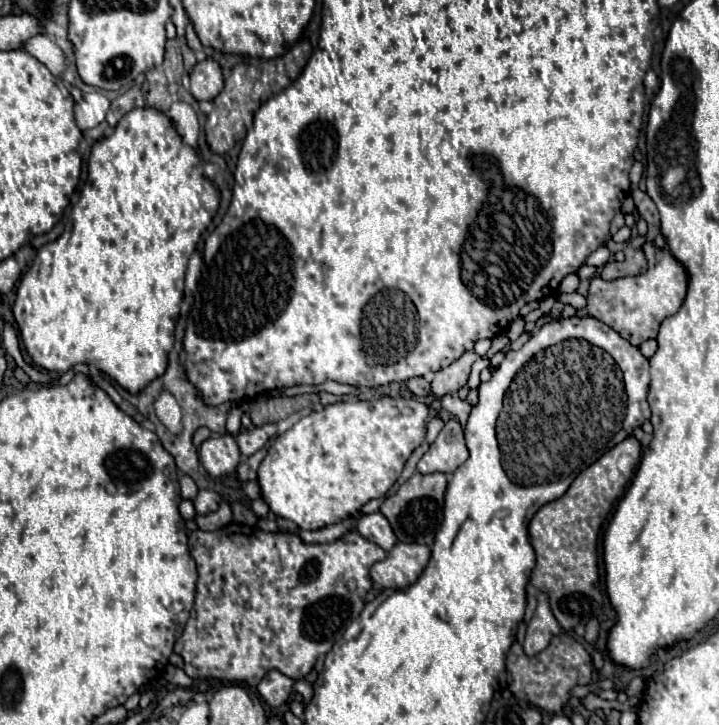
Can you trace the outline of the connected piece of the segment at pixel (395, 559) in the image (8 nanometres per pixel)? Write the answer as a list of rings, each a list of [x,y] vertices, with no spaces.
[[[397,543],[383,561],[371,567],[371,579],[385,589],[405,589],[417,581],[429,561],[429,547],[419,543]]]

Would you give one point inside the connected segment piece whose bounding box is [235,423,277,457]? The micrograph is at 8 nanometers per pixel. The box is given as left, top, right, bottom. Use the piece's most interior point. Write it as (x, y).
(249, 442)

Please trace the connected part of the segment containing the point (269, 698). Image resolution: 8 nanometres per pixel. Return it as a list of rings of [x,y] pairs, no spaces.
[[[269,671],[269,675],[265,675],[261,679],[261,683],[257,685],[261,697],[271,707],[283,705],[291,695],[291,687],[293,687],[293,681],[289,677],[285,677],[285,675],[281,675],[281,671]]]

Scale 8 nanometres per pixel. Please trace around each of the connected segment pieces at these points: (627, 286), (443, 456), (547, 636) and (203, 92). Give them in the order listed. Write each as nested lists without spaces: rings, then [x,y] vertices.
[[[633,189],[631,197],[635,201],[635,207],[639,215],[647,221],[647,243],[643,247],[645,253],[649,253],[649,269],[635,277],[621,277],[615,281],[603,281],[601,277],[593,277],[589,285],[587,295],[587,307],[577,311],[577,315],[591,315],[611,329],[615,329],[623,339],[627,339],[631,345],[639,345],[647,339],[653,339],[659,331],[659,325],[663,319],[675,315],[685,299],[687,293],[687,273],[681,267],[681,263],[669,253],[653,247],[653,237],[659,235],[659,213],[655,203],[649,199],[647,193]]]
[[[449,419],[445,427],[441,429],[435,443],[429,447],[429,451],[421,457],[417,463],[419,473],[453,473],[465,459],[469,457],[469,451],[465,447],[463,429],[457,423],[457,419]]]
[[[539,591],[537,601],[539,601],[537,609],[535,609],[531,623],[527,625],[527,635],[525,635],[525,643],[523,643],[523,649],[527,655],[537,655],[539,651],[543,651],[549,645],[549,641],[555,635],[561,633],[561,627],[549,609],[549,597]]]
[[[205,59],[191,69],[191,95],[197,101],[211,101],[221,93],[223,75],[221,65],[215,59]]]

